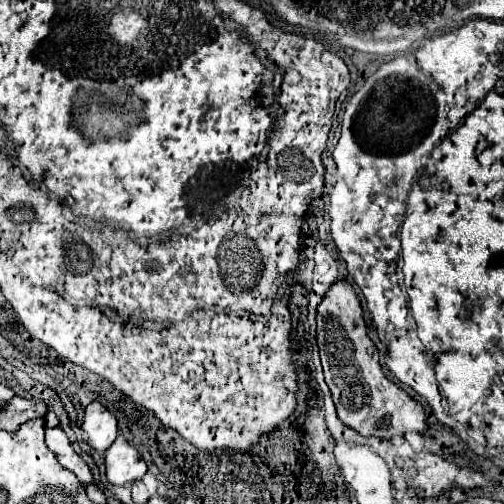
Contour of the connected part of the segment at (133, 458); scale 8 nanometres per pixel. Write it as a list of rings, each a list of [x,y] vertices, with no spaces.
[[[122,435],[108,447],[104,459],[106,459],[106,479],[116,487],[130,485],[146,475],[146,463]]]

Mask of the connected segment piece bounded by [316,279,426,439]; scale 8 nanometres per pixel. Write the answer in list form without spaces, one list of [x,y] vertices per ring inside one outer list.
[[[346,279],[334,281],[326,291],[326,297],[322,297],[316,309],[316,325],[316,343],[320,349],[324,377],[344,425],[356,429],[364,437],[374,435],[380,439],[392,439],[406,431],[426,431],[422,405],[384,375],[378,349],[366,333],[360,301]]]

